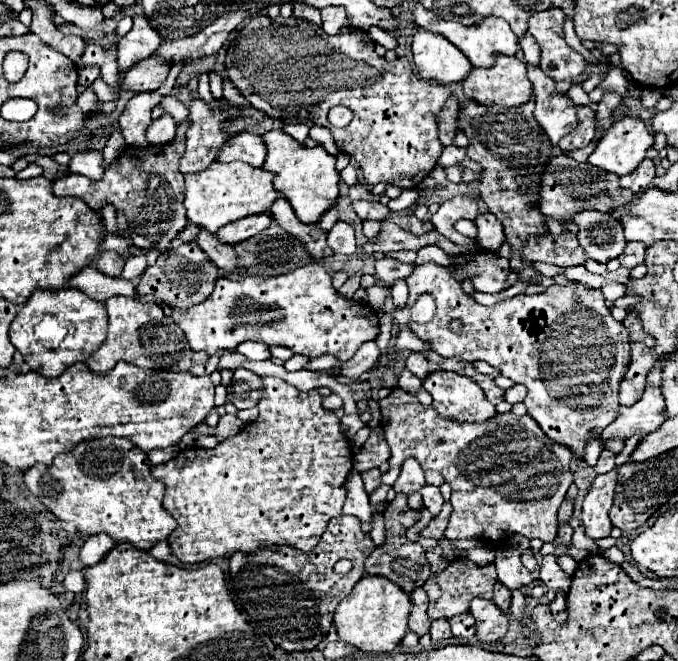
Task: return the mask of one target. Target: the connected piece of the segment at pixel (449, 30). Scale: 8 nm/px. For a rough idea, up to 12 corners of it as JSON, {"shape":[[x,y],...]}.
{"shape":[[415,4],[415,22],[455,44],[473,66],[515,56],[519,40],[505,20],[463,26]]}

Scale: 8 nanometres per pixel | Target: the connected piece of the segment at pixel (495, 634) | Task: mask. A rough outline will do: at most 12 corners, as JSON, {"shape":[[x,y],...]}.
{"shape":[[471,600],[481,642],[501,640],[507,616],[491,600]]}

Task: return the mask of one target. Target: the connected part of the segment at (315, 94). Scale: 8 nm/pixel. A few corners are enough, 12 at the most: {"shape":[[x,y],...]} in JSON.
{"shape":[[259,14],[225,74],[277,120],[331,128],[369,186],[417,188],[449,86],[363,30]]}

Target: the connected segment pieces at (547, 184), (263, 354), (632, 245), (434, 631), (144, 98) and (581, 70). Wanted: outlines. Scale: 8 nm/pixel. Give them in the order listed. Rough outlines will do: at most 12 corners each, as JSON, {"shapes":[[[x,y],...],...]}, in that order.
{"shapes":[[[559,154],[539,184],[539,210],[569,222],[629,202],[615,174]],[[243,342],[237,352],[249,360],[271,358],[269,348],[259,342]],[[627,242],[621,266],[635,268],[645,258],[645,244]],[[447,620],[431,622],[433,644],[451,636]],[[159,92],[135,94],[119,116],[129,146],[145,146]],[[557,6],[527,22],[541,46],[539,68],[553,80],[573,80],[589,62],[563,40]]]}

